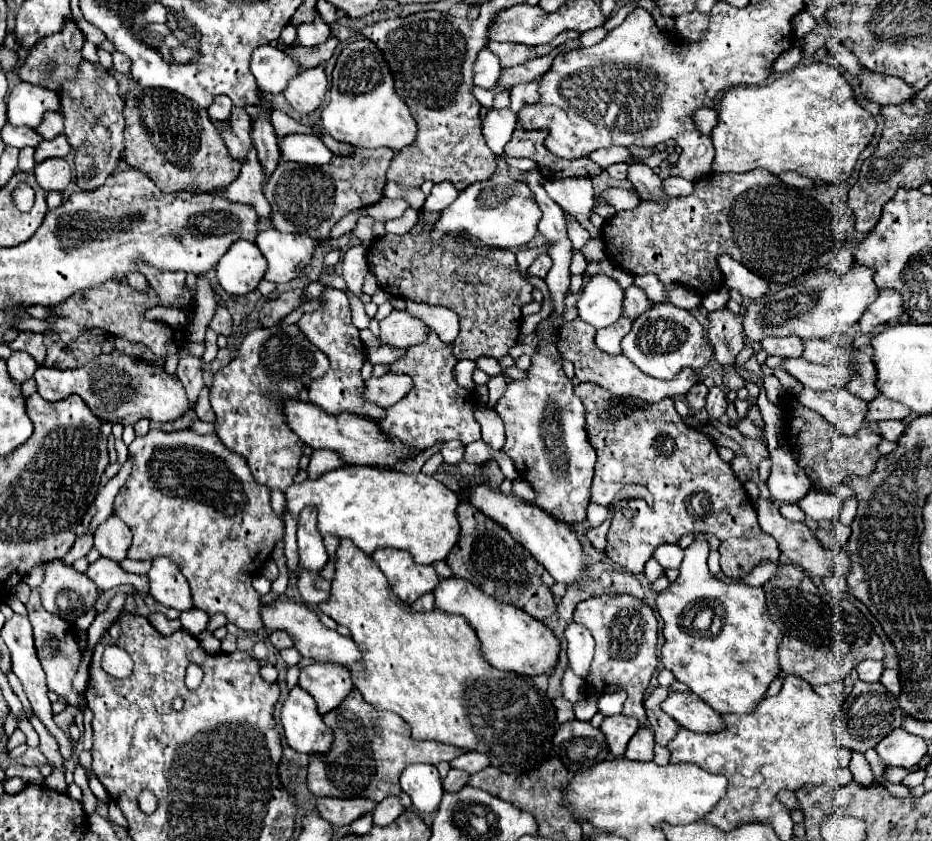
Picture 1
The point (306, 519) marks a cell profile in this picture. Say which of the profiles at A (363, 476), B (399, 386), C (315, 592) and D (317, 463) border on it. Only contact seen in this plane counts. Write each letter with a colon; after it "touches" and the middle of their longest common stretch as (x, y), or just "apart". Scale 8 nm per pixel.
A: touches (316, 517)
B: apart
C: touches (311, 572)
D: apart

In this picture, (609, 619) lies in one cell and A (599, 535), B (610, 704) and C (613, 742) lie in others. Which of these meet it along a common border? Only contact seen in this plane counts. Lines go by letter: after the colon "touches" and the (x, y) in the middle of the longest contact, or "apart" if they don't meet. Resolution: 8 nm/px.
A: apart
B: touches (625, 699)
C: touches (633, 718)

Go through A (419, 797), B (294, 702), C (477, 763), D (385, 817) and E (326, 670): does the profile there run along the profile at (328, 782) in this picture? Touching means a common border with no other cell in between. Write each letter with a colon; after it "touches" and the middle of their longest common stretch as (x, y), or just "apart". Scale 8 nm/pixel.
A: touches (405, 768)
B: touches (333, 738)
C: touches (458, 756)
D: touches (387, 796)
E: touches (340, 704)

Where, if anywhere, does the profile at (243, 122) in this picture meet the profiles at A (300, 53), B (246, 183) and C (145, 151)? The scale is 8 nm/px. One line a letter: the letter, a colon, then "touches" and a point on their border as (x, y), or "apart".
A: apart
B: touches (245, 155)
C: touches (228, 150)

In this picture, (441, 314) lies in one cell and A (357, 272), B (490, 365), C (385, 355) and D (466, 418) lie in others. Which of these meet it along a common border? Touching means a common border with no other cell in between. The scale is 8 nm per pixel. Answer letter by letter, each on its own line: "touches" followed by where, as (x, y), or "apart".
A: apart
B: apart
C: apart
D: touches (440, 338)

